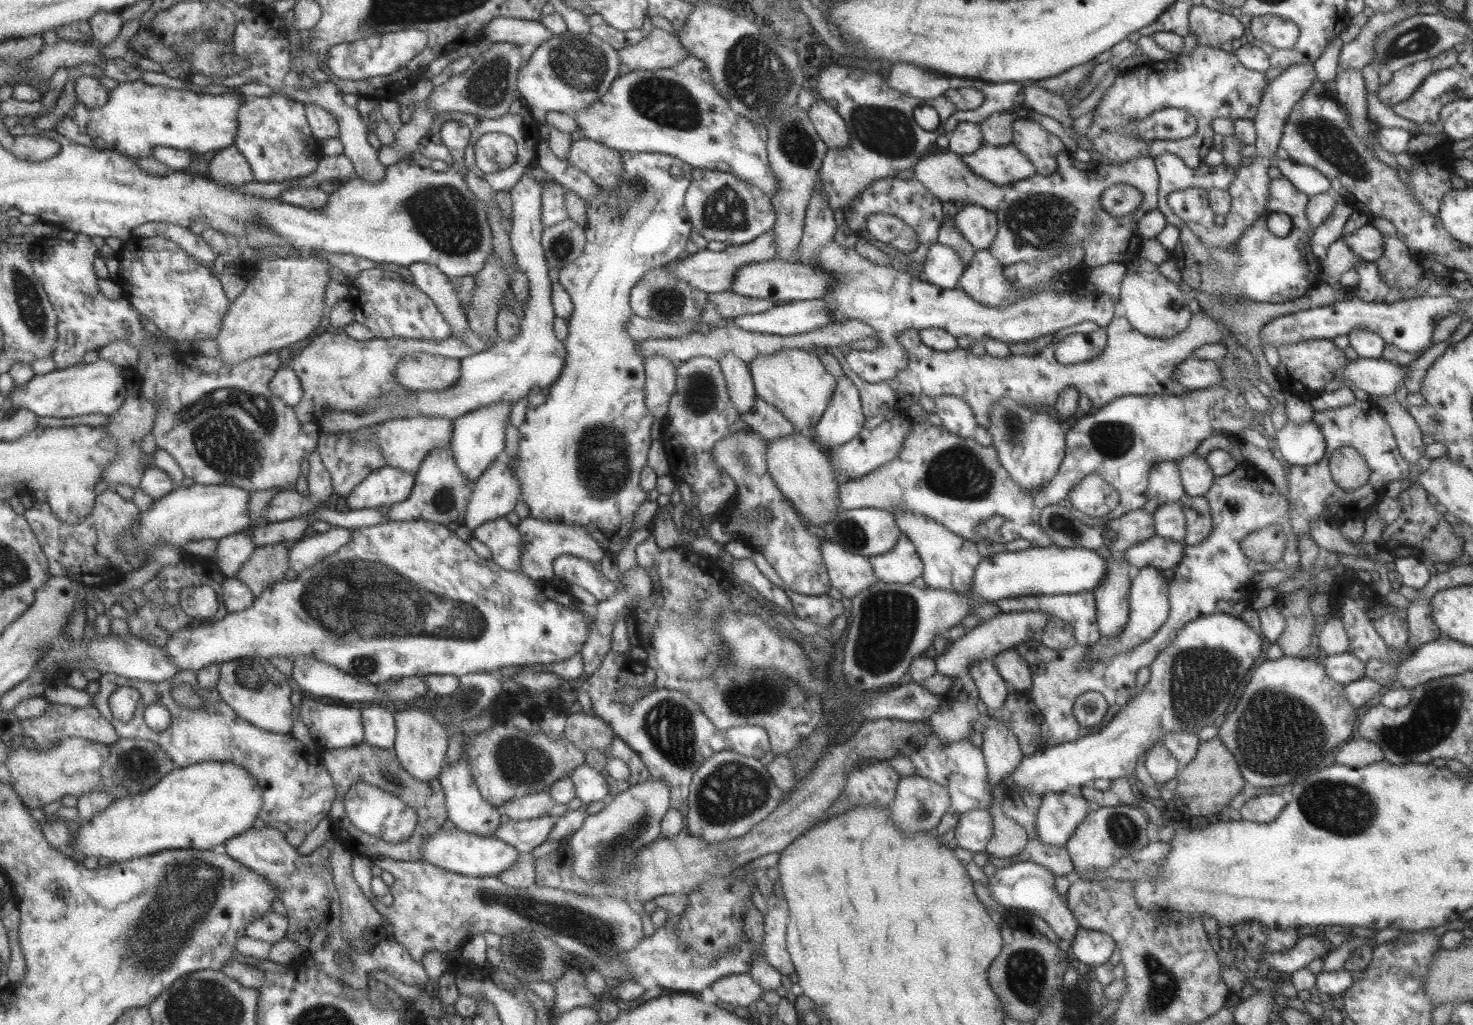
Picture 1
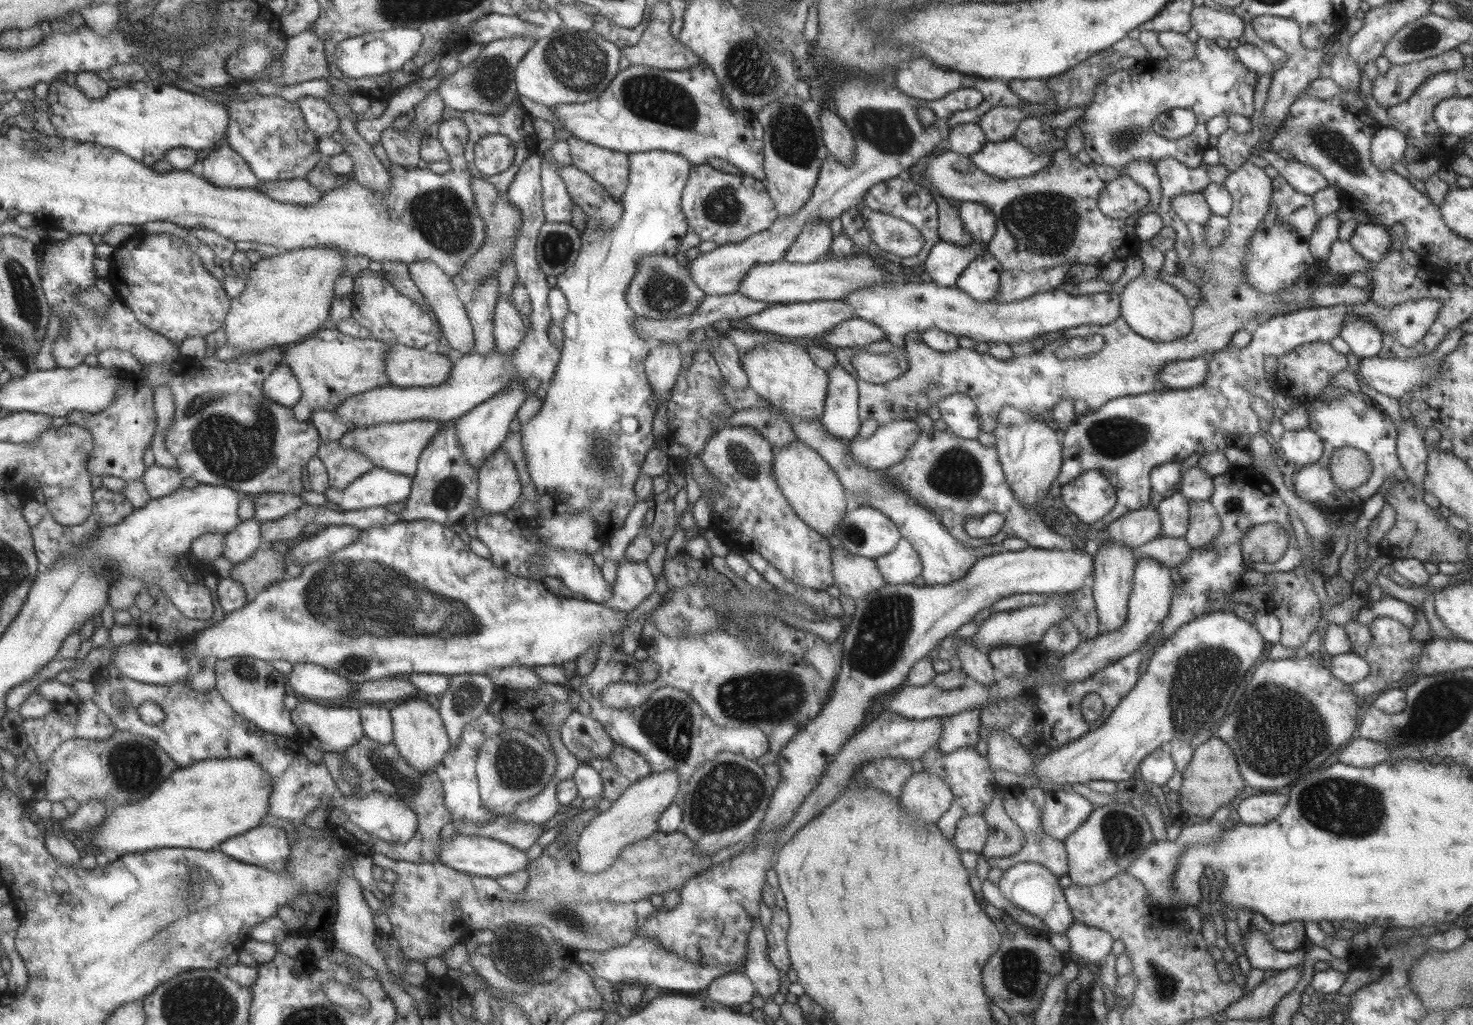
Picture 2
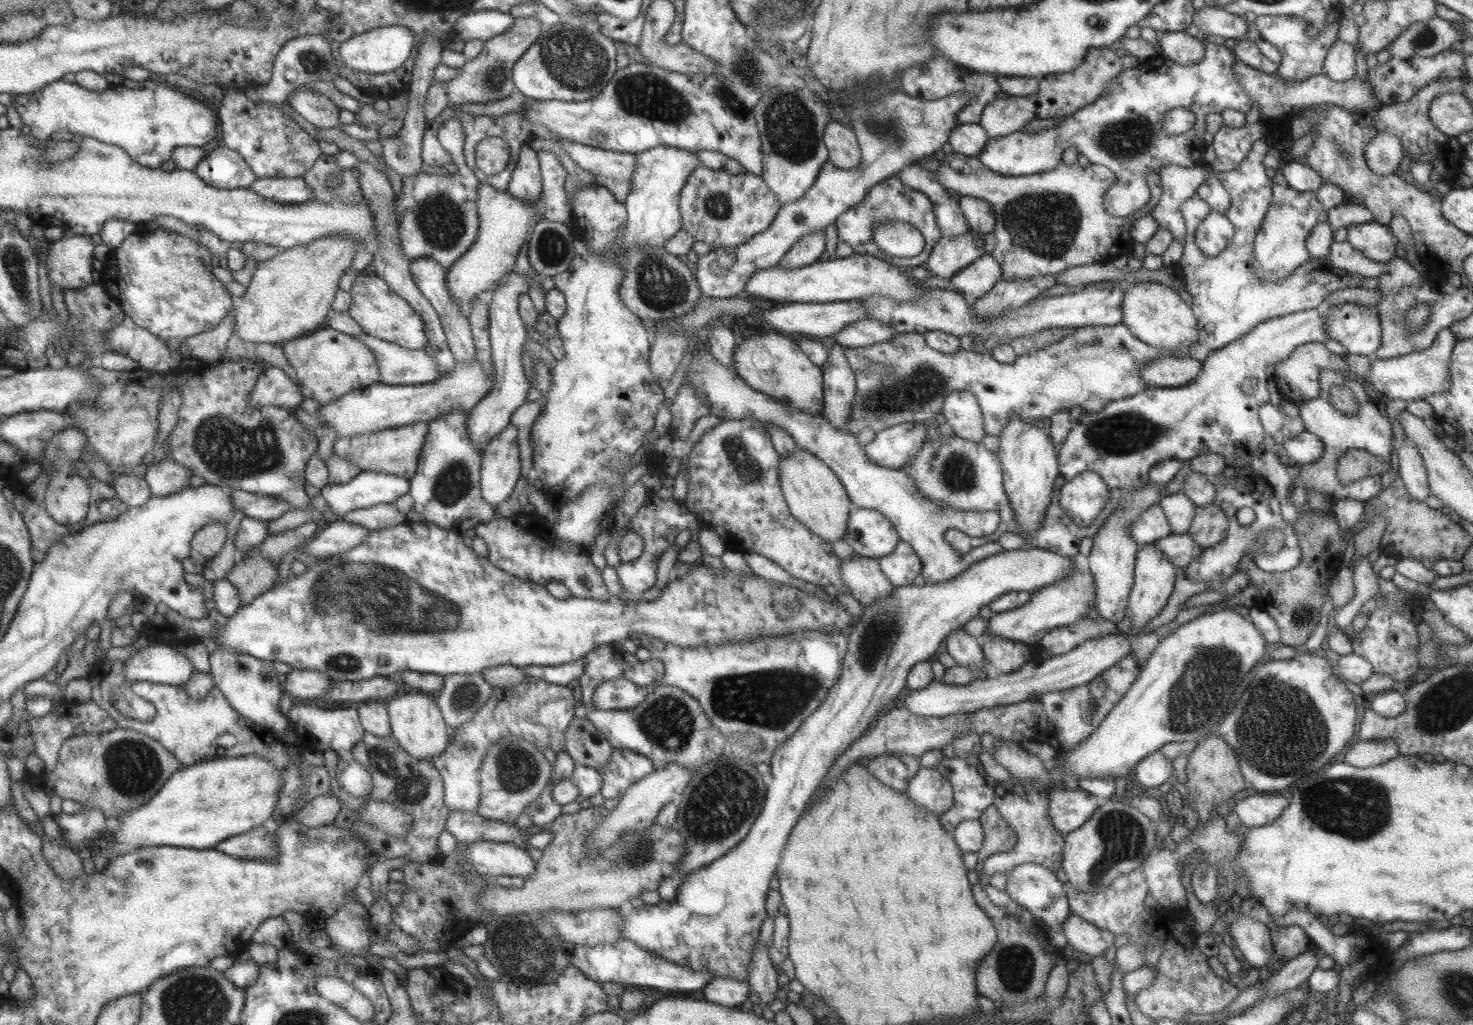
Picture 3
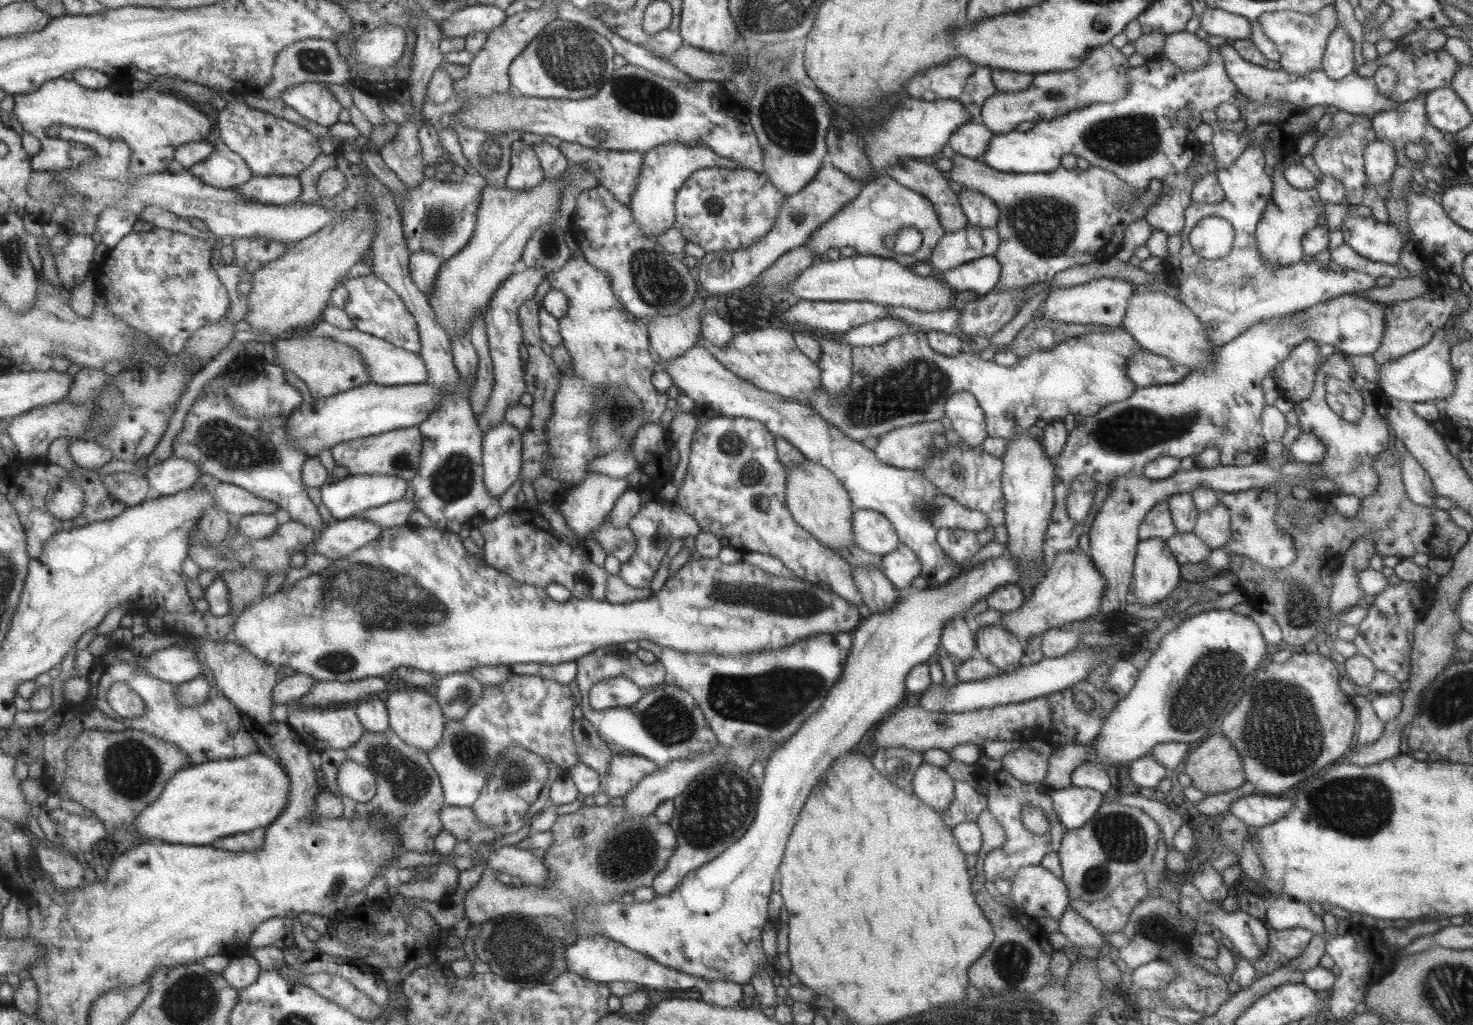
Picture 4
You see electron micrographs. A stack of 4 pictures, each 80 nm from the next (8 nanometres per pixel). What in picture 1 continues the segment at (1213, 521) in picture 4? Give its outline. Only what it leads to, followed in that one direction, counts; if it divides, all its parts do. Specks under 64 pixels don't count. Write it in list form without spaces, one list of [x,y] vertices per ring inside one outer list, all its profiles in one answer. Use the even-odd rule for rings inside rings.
[[[1185,496],[1182,505],[1186,524],[1184,544],[1195,546],[1209,537],[1213,527],[1210,506],[1206,498],[1201,496]]]

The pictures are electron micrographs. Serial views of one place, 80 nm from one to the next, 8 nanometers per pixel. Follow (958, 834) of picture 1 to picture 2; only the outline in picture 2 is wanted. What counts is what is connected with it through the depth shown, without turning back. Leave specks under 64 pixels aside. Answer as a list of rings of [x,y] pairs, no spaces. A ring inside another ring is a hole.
[[[970,814],[957,821],[952,843],[960,850],[979,854],[987,838],[987,824],[981,814]]]

